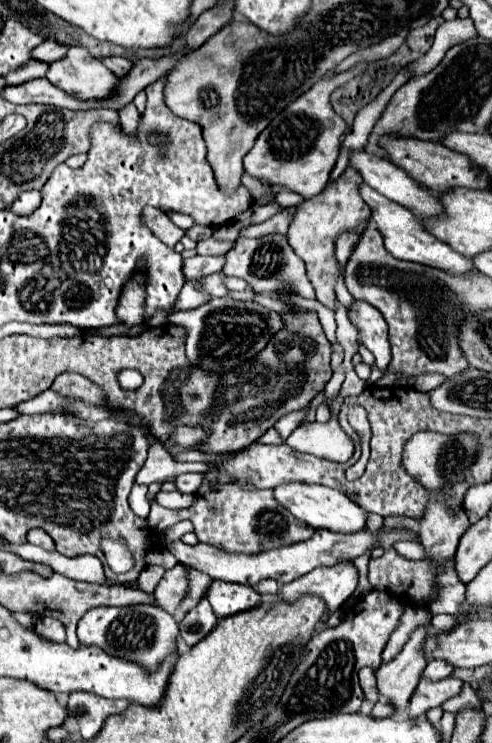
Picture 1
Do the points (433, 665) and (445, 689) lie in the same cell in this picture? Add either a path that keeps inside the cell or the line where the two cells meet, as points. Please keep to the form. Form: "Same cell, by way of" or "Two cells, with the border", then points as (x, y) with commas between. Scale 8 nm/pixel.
Two cells, with the border (421, 678), (427, 678), (431, 681), (440, 681), (452, 675)

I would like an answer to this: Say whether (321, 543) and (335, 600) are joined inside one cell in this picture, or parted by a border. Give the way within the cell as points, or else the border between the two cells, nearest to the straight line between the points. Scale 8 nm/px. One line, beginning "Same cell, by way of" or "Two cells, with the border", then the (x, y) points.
Two cells, with the border (280, 584), (287, 584), (300, 579), (318, 566), (329, 566), (337, 561), (355, 559)

